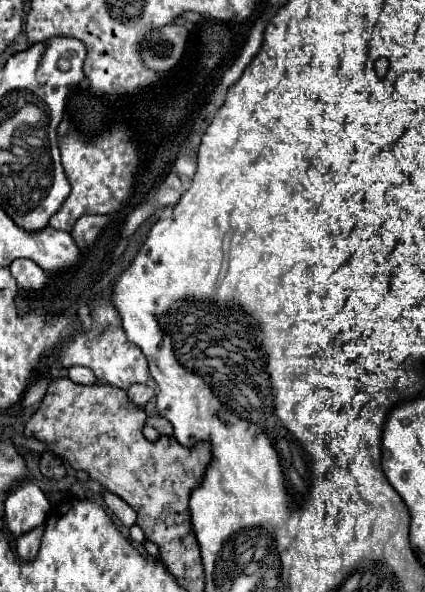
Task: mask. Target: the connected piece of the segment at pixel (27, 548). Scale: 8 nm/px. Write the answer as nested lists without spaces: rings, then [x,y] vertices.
[[[36,527],[28,533],[24,533],[22,537],[16,539],[16,549],[18,549],[18,557],[22,561],[32,561],[38,555],[38,547],[40,547],[40,539],[42,539],[44,527]]]

